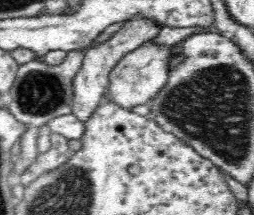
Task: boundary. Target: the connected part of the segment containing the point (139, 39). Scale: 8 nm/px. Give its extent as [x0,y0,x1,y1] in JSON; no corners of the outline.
[70,19,155,122]

